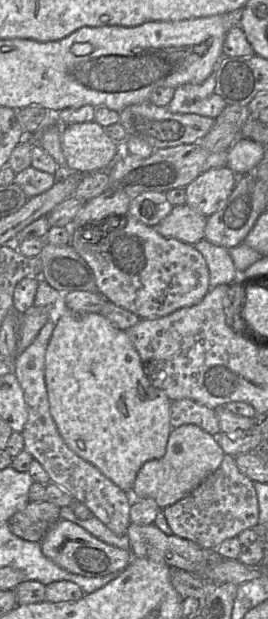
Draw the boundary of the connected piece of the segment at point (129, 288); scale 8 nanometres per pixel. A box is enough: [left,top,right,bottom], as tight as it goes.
[71,215,209,319]

